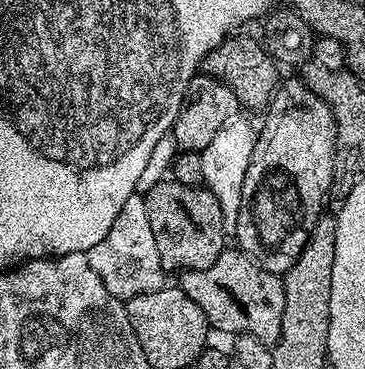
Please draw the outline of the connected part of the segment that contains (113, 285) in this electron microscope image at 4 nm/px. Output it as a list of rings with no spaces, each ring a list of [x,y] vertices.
[[[142,193],[131,194],[129,200],[125,200],[125,208],[117,212],[113,228],[105,232],[105,240],[101,240],[101,244],[93,244],[86,255],[93,272],[101,276],[101,284],[109,288],[114,298],[126,300],[150,290],[160,290],[165,285],[165,271],[159,264],[157,240],[153,240],[153,228],[149,224],[149,212],[145,212]]]

